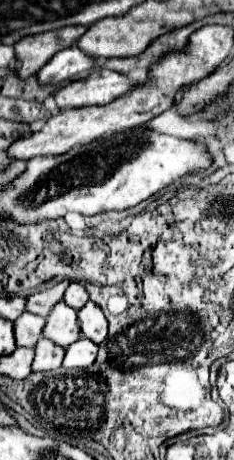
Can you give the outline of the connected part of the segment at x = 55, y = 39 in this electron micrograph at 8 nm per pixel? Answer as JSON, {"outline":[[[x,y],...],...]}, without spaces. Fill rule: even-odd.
{"outline":[[[72,25],[66,29],[56,29],[54,33],[42,33],[34,37],[24,37],[20,39],[16,47],[16,57],[22,59],[22,67],[18,71],[20,79],[28,79],[30,75],[38,73],[50,57],[66,47],[72,47],[82,35],[86,33],[86,27],[82,25]]]}

